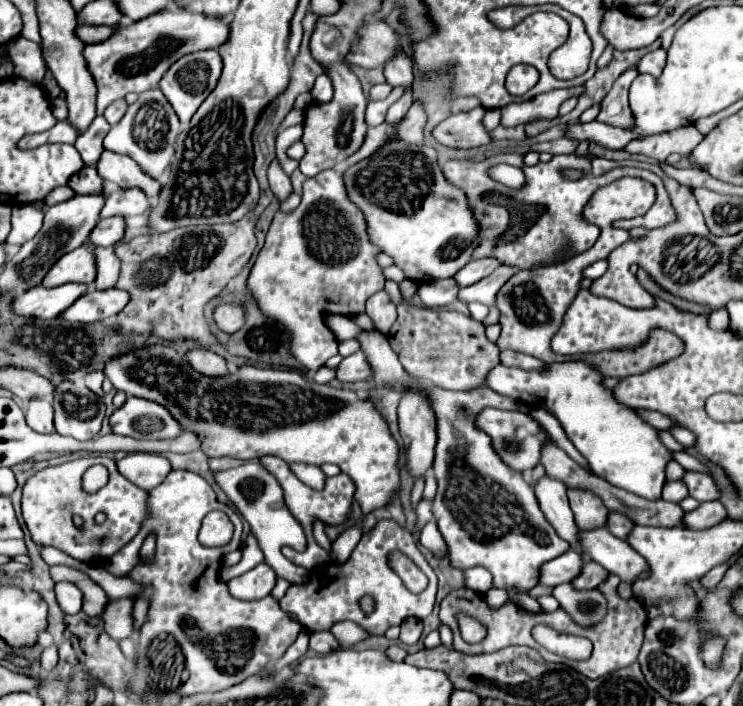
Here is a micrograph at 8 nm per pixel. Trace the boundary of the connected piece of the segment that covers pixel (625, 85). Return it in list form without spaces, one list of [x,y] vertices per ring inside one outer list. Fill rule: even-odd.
[[[631,68],[617,78],[611,92],[601,102],[601,112],[597,116],[599,122],[607,122],[607,124],[613,124],[613,126],[621,126],[621,128],[633,126],[633,114],[631,114],[631,108],[629,108],[627,92],[629,92],[631,82],[637,76],[639,76],[639,72],[635,68]]]

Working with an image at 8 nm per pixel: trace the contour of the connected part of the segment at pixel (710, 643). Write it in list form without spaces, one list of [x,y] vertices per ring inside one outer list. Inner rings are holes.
[[[711,636],[711,640],[705,640],[705,646],[703,646],[703,660],[705,660],[705,664],[717,666],[721,662],[723,644],[725,644],[725,640],[717,638],[717,636]]]

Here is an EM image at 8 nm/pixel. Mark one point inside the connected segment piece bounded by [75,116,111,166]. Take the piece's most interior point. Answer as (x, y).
(90, 143)

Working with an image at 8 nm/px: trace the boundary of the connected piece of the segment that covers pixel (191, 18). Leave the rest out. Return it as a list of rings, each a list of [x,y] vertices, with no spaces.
[[[165,10],[149,18],[143,18],[131,26],[117,26],[117,32],[101,42],[85,46],[85,60],[97,82],[97,110],[105,110],[113,100],[125,98],[135,92],[141,94],[149,88],[157,88],[161,76],[177,62],[181,56],[219,48],[229,36],[229,26],[221,18],[207,18],[203,14],[191,14],[189,10]]]

